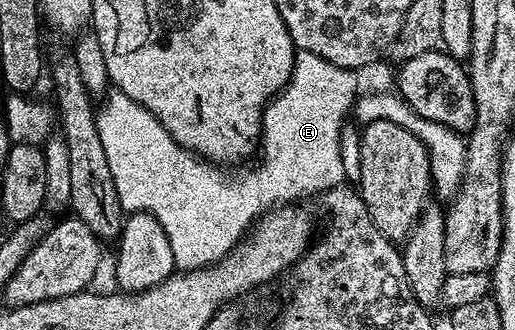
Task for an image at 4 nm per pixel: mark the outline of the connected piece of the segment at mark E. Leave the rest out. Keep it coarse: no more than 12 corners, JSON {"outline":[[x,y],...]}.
{"outline":[[295,51],[258,165],[177,144],[111,91],[96,115],[123,213],[175,269],[223,260],[254,221],[346,180],[355,69]]}

